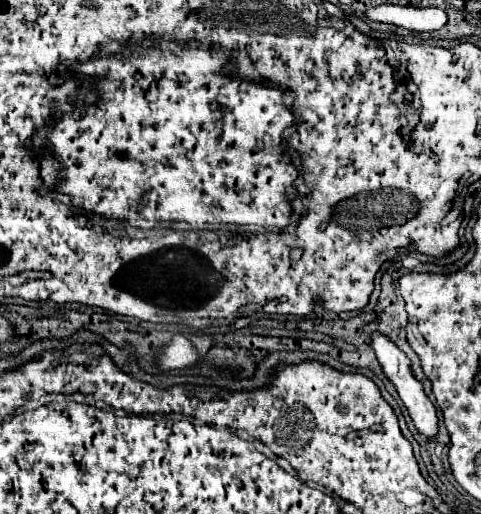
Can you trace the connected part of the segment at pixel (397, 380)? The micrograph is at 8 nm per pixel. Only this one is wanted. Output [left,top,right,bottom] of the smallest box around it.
[372,334,438,438]

